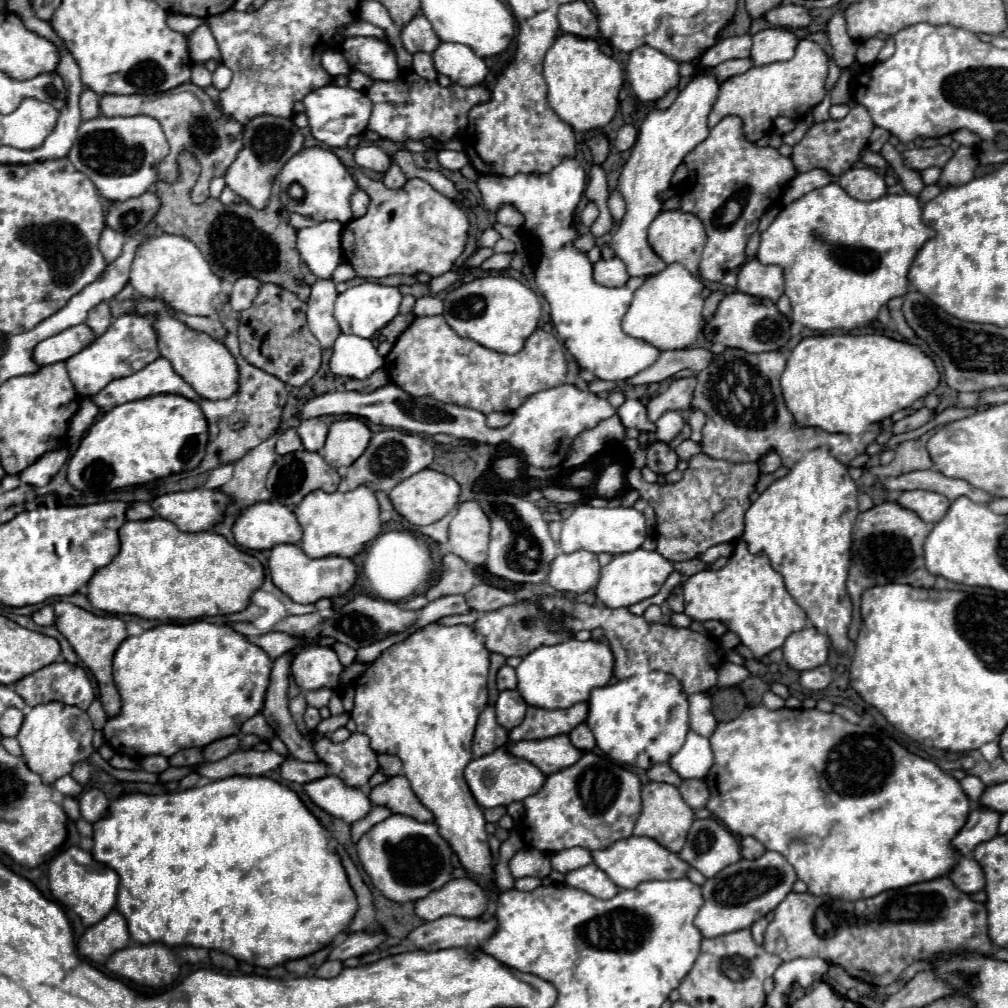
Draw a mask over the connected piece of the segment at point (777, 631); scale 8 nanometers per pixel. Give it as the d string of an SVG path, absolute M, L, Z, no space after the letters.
M742 540L736 544L734 554L724 568L702 570L690 576L682 588L686 616L698 622L724 622L726 628L736 632L740 636L740 642L754 652L756 660L780 648L790 634L806 628L806 612L784 588L782 576L770 566L764 554L750 554Z

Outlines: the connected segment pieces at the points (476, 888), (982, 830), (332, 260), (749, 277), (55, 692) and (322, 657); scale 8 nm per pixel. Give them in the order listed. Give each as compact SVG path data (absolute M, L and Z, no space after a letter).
M458 878L416 900L416 916L426 922L448 914L474 920L486 910L486 902L488 896L478 882L472 878Z
M974 808L970 812L964 828L952 838L952 848L958 854L968 854L978 844L992 840L998 834L998 820L1000 820L998 812Z
M324 220L316 226L298 230L296 250L316 278L330 278L334 268L344 262L340 252L340 222Z
M752 258L740 268L736 288L744 294L776 302L784 294L784 276L780 268L764 266L756 258Z
M54 662L54 664L48 664L48 666L28 674L28 676L24 676L22 680L18 680L14 684L14 692L18 696L22 696L28 706L38 706L38 704L48 704L48 702L62 702L62 704L72 704L72 706L88 710L88 706L96 698L94 688L92 688L84 668L76 666L76 664L68 664L68 662Z
M304 646L298 654L294 654L290 664L294 682L302 690L318 690L318 688L338 688L338 676L344 670L336 652L330 646Z

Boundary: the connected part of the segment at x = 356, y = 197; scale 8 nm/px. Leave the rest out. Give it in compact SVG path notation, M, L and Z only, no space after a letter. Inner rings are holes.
M356 190L356 192L352 194L352 198L350 198L350 206L352 206L354 218L356 218L356 216L364 216L364 212L368 210L368 204L370 204L368 194L366 194L364 190Z

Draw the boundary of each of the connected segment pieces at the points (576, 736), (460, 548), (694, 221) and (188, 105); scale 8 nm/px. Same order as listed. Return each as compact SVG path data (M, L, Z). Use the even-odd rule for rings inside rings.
M580 724L580 726L576 726L576 728L570 732L570 742L572 742L578 750L582 750L582 752L588 752L588 750L592 750L592 748L596 746L594 736L592 736L592 732L588 730L586 724Z
M476 502L460 504L448 528L450 550L468 564L484 564L488 552L490 524Z
M664 210L660 212L654 222L648 228L648 242L652 250L666 262L666 264L684 264L694 276L698 276L698 264L700 264L700 254L706 244L706 230L700 222L698 216L686 214L682 210Z
M186 82L174 90L160 92L160 94L132 94L132 96L118 96L118 94L108 94L100 96L100 112L104 116L134 116L134 114L144 114L152 116L160 122L166 140L170 144L170 154L160 162L158 166L158 176L164 182L174 182L178 176L178 166L176 166L176 156L182 150L190 150L200 166L202 172L198 176L196 186L192 188L192 200L194 202L204 202L208 198L208 184L214 176L222 176L232 160L236 160L236 154L240 152L240 136L244 126L242 124L232 124L232 120L224 120L224 114L218 110L218 106L208 98L208 94L194 86L192 82Z

